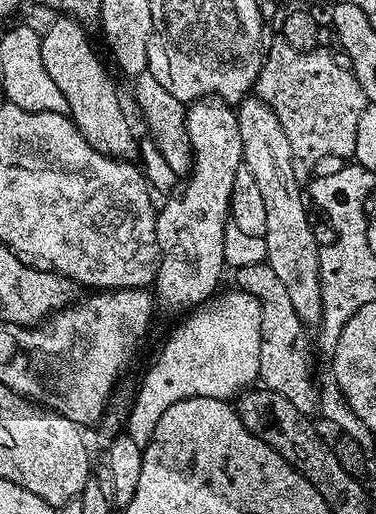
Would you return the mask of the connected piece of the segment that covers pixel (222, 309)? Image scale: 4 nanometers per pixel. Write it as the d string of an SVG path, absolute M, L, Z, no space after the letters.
M234 292L216 296L196 308L192 317L164 343L159 358L144 375L139 394L131 405L131 414L125 417L126 436L139 445L151 442L161 415L165 415L173 403L190 397L226 401L259 381L263 304L252 293Z

